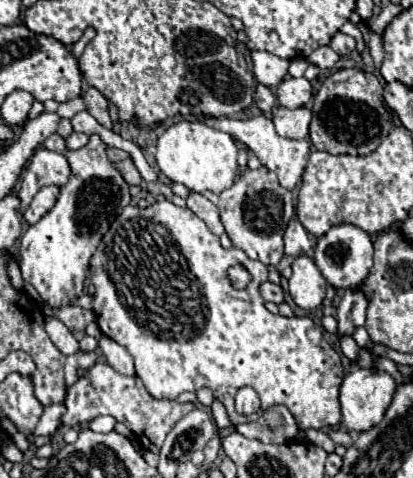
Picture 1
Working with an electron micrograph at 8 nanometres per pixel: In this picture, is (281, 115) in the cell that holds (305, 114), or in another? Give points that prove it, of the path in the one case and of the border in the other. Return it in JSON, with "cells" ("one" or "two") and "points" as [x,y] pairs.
{"cells":"one","points":[[293,115]]}

